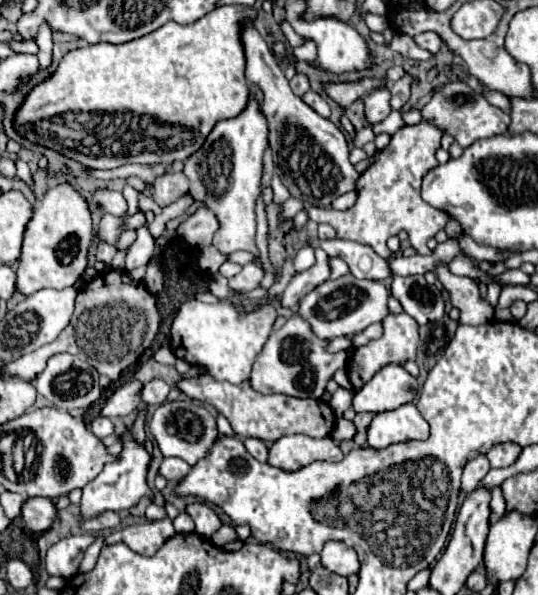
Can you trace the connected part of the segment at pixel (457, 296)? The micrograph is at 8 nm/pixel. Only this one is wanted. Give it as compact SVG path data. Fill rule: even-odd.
M447 266L435 268L435 274L443 288L451 296L451 304L461 310L461 324L485 324L487 320L493 318L493 308L487 300L481 298L479 286L471 278L461 278L453 276Z

